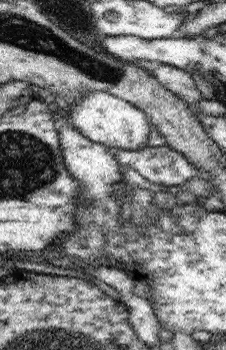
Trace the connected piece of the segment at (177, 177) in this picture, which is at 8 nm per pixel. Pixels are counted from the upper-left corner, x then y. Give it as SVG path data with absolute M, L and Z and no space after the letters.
M163 145L145 146L141 150L128 151L112 147L119 165L133 167L140 175L153 184L166 187L180 186L194 176L204 176L204 172L193 166L180 152Z

